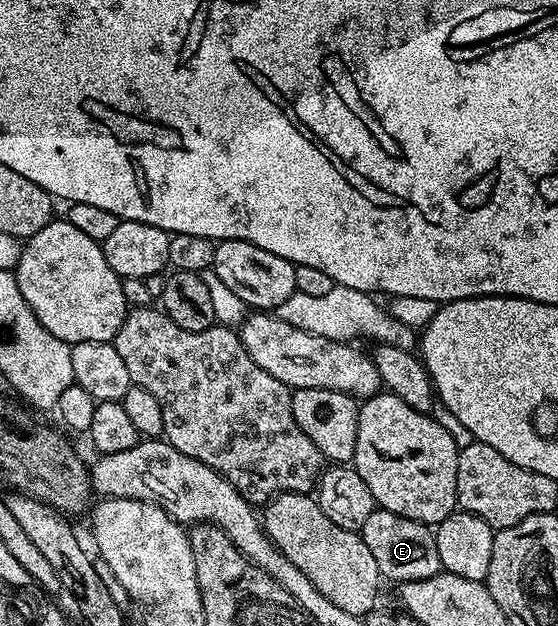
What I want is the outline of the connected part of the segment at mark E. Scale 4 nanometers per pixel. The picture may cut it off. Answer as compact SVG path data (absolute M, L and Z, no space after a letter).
M375 509L366 518L362 534L370 553L374 553L374 561L378 561L378 569L385 580L425 579L439 575L442 570L435 534L423 523L415 523L389 511Z

